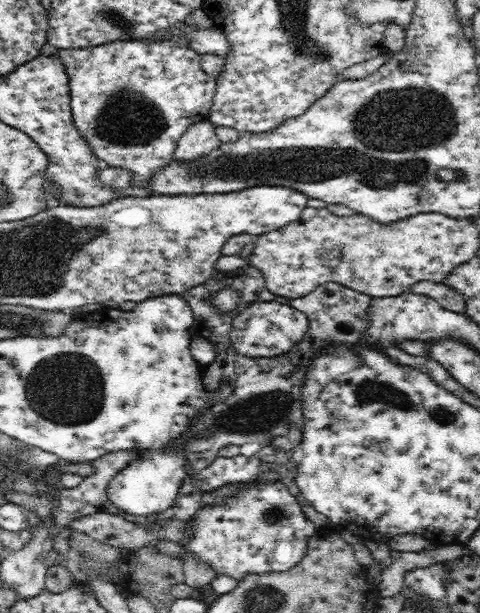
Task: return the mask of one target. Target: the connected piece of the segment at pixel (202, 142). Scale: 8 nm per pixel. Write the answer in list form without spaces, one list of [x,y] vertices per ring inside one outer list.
[[[199,122],[188,127],[178,140],[175,149],[175,159],[182,161],[194,161],[198,157],[210,155],[214,149],[220,147],[220,139],[214,134],[215,126],[211,122]]]

